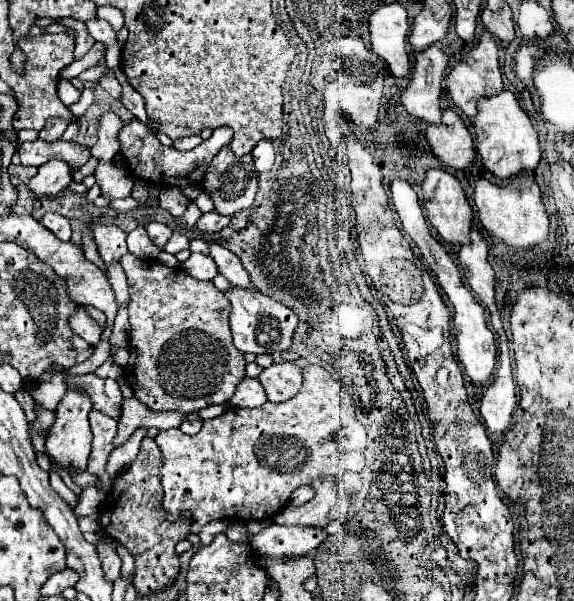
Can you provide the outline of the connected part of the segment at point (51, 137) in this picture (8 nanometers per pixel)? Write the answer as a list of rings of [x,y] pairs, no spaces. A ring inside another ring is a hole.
[[[50,118],[46,121],[44,125],[44,129],[40,131],[40,139],[44,139],[44,141],[58,141],[60,137],[62,137],[62,133],[66,131],[66,127],[68,127],[68,121],[63,121],[59,118]]]

